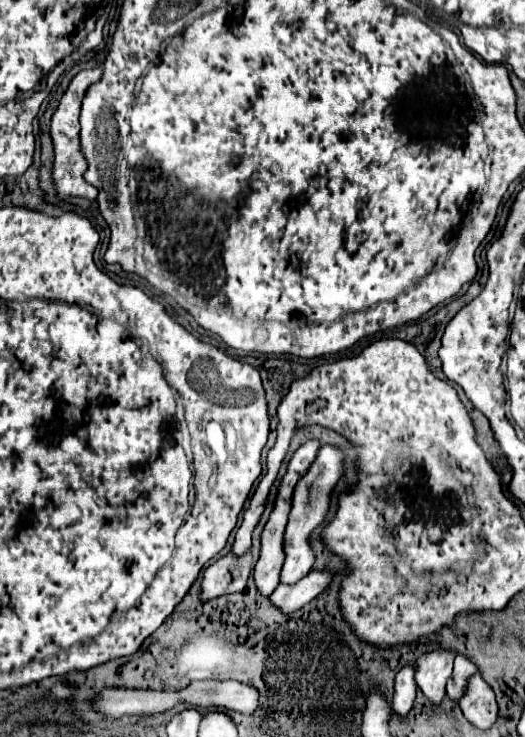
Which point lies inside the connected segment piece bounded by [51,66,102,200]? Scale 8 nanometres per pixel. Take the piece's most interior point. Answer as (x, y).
(69, 166)

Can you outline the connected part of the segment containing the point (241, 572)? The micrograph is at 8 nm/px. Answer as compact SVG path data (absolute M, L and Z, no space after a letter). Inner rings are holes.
M247 552L241 558L235 558L233 554L223 556L215 564L211 564L201 580L201 590L199 590L199 600L209 602L213 598L233 594L233 592L243 592L247 578L253 570L253 556Z

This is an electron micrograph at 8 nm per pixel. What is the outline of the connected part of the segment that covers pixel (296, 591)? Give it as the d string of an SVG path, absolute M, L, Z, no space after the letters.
M311 570L297 584L291 584L291 586L279 584L273 590L273 594L269 596L271 606L281 610L283 614L291 614L291 612L303 608L305 604L309 604L317 594L321 594L327 588L329 582L331 582L331 574L329 572Z

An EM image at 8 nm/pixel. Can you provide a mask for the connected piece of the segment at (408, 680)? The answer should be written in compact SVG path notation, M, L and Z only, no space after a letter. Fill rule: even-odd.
M405 666L395 678L395 692L393 692L393 700L391 700L391 710L399 716L407 716L409 710L413 708L415 690L417 690L413 674L415 674L413 668Z

